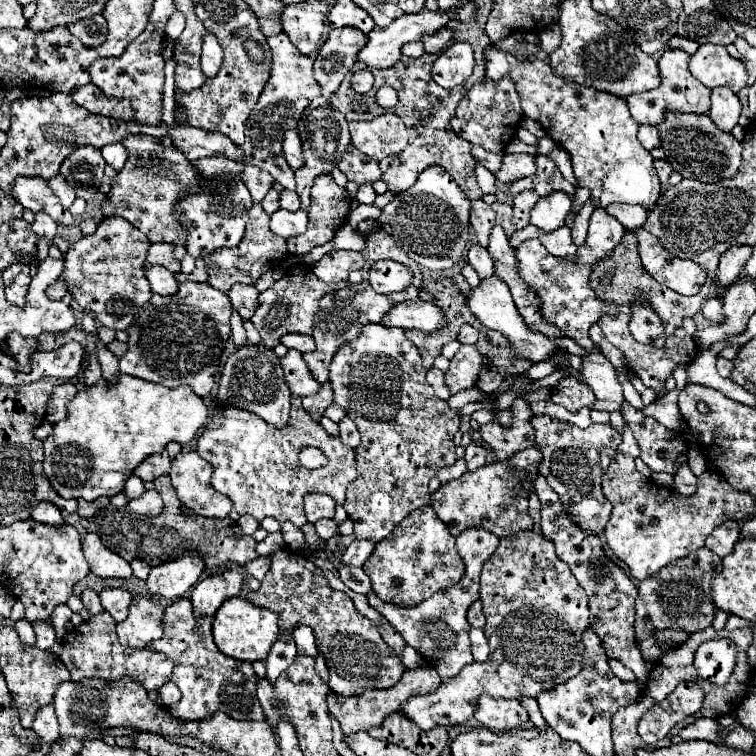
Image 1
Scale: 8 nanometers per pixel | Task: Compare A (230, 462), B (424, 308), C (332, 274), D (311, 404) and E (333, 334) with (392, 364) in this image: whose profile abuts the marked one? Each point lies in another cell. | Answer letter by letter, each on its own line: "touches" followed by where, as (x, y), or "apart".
A: touches (354, 478)
B: touches (393, 326)
C: apart
D: touches (331, 390)
E: touches (347, 343)

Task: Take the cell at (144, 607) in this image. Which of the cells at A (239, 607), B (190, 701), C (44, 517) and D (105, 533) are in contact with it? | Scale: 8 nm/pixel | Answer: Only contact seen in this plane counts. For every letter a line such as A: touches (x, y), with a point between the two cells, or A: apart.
A: apart
B: touches (161, 628)
C: apart
D: apart

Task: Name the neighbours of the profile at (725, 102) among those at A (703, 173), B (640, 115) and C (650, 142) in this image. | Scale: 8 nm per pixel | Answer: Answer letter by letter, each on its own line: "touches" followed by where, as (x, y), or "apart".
A: touches (717, 125)
B: touches (710, 101)
C: apart

